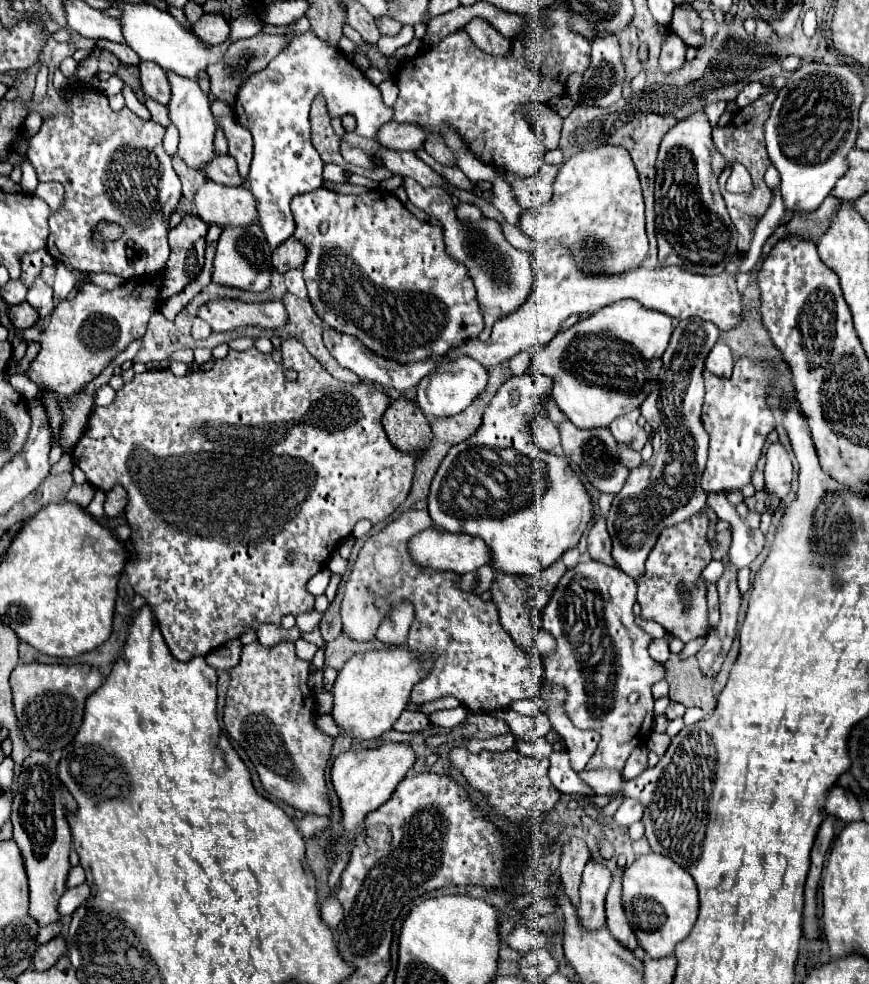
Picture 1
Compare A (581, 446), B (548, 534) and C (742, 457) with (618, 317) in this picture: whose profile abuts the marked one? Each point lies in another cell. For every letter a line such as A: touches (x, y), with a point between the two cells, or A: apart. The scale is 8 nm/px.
A: touches (582, 427)
B: touches (544, 376)
C: apart

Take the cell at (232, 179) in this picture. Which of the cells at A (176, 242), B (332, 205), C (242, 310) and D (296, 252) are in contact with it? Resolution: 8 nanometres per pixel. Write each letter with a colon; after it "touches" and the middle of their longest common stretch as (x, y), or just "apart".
A: apart
B: apart
C: apart
D: apart

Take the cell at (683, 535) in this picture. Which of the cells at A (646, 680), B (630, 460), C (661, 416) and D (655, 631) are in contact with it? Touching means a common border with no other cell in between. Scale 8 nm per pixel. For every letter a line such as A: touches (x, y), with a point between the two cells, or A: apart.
A: touches (636, 590)
B: apart
C: touches (659, 536)
D: touches (654, 621)

